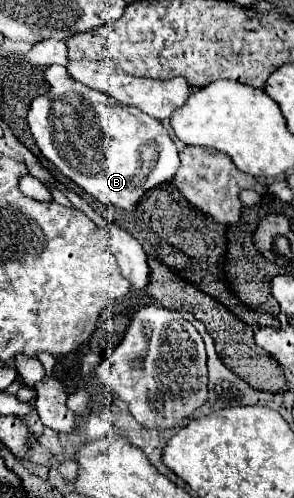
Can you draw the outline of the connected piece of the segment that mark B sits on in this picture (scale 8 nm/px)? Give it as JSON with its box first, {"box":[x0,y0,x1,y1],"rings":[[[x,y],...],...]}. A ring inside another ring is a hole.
{"box":[29,67,179,211],"rings":[[[57,67],[57,81],[51,83],[47,95],[33,99],[29,127],[41,153],[63,175],[101,203],[125,211],[135,211],[149,189],[171,181],[179,167],[179,155],[161,121],[73,81],[63,67]]]}

